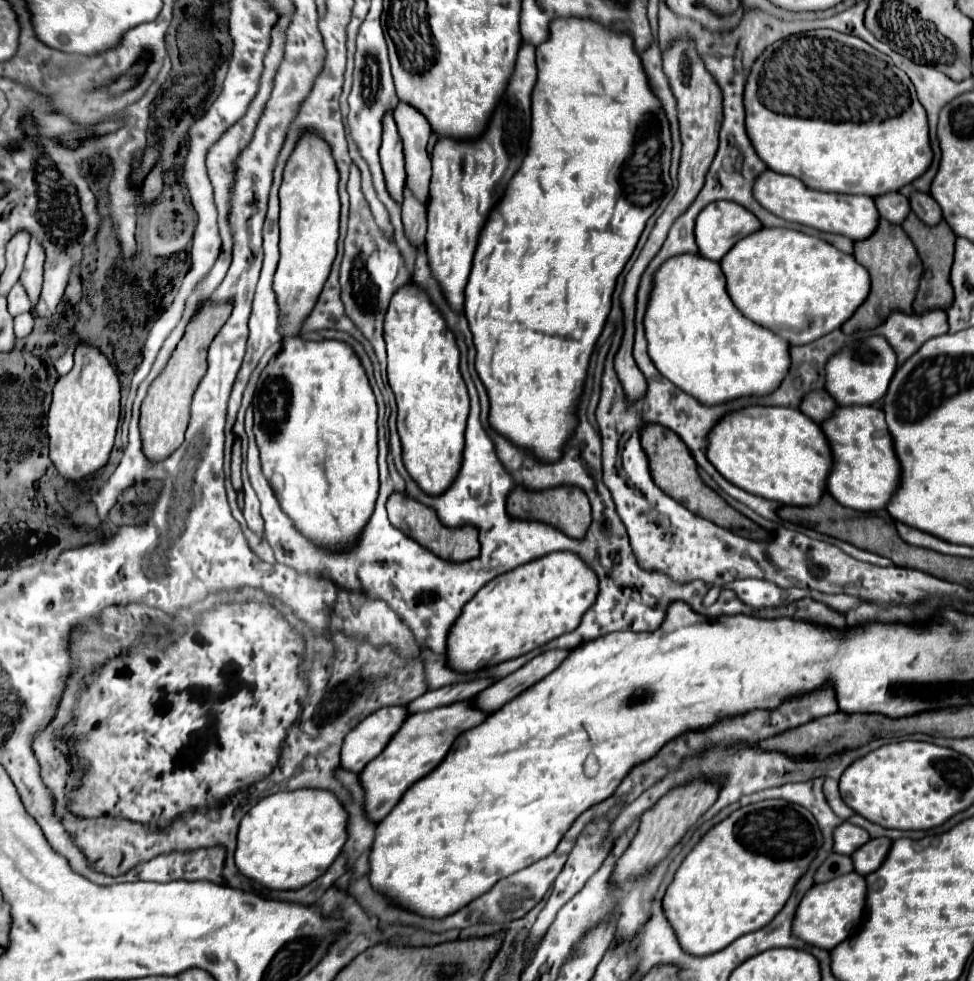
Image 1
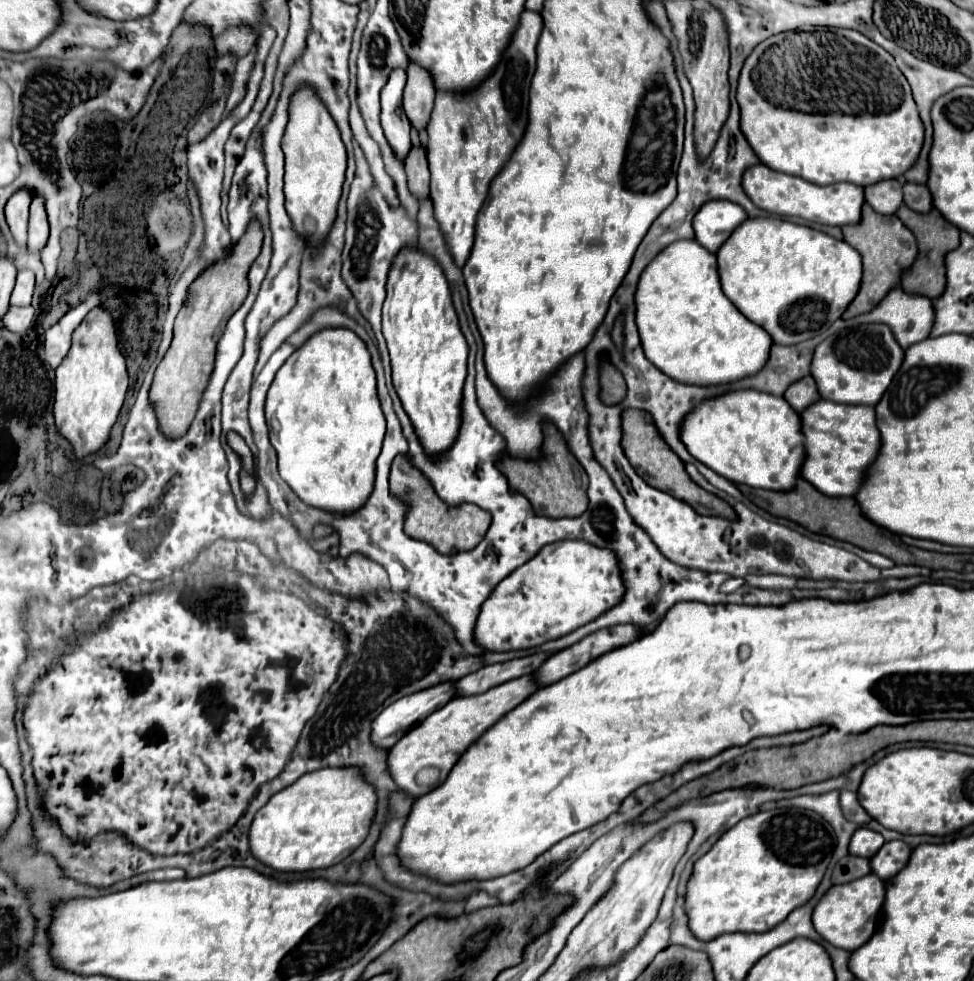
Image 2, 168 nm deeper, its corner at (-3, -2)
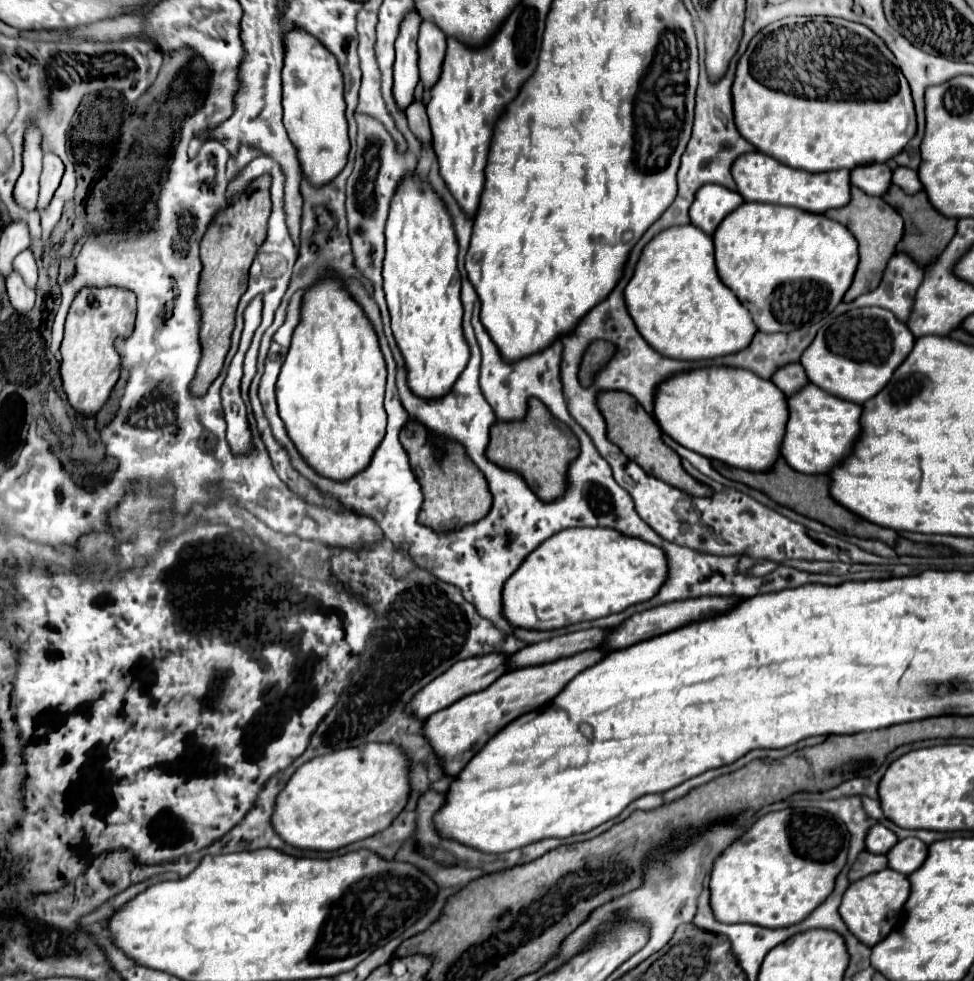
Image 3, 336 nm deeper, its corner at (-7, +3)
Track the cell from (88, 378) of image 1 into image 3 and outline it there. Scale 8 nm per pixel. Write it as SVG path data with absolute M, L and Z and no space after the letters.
M83 288L67 314L65 338L61 342L61 378L63 390L71 406L83 414L95 414L101 410L111 394L111 388L119 380L119 354L113 342L119 336L129 336L135 322L135 294L125 288Z

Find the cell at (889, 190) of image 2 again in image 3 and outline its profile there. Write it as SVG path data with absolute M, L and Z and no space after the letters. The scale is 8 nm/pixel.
M869 164L869 166L857 166L851 170L851 184L861 188L867 194L883 196L887 188L891 186L891 168L887 164Z

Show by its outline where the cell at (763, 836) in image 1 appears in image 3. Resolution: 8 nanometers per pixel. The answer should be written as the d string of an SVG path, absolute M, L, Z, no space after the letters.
M819 808L769 812L717 858L709 882L715 918L725 924L749 922L763 928L799 924L833 892L847 852L849 832L831 814Z

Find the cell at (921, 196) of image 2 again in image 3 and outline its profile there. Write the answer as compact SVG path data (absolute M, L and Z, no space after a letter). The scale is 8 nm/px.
M897 166L893 170L893 184L897 184L905 194L917 194L923 186L919 182L919 176L915 170L911 168L903 168L903 166Z

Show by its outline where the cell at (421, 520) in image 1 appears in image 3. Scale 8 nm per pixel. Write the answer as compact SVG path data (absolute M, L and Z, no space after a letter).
M407 420L401 430L401 444L409 454L411 470L417 476L417 482L423 490L423 506L419 512L419 522L437 530L449 532L455 528L463 528L481 520L491 510L491 496L487 488L487 480L481 470L471 462L465 448L457 442L445 442L441 448L441 456L435 456L435 446L431 444L429 430L419 420Z

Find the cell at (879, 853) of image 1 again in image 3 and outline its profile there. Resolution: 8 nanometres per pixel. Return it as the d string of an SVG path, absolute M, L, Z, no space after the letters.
M919 838L899 840L897 846L893 846L893 850L889 850L889 854L887 854L889 868L909 876L911 872L915 872L925 862L927 850L929 850L929 846L923 842L923 848L921 848Z

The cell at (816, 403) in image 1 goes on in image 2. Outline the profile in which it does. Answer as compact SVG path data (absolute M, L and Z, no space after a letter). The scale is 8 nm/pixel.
M801 379L797 383L793 383L793 387L789 387L789 391L785 393L785 401L797 411L803 413L807 407L811 407L813 403L817 403L821 399L815 381L809 379Z

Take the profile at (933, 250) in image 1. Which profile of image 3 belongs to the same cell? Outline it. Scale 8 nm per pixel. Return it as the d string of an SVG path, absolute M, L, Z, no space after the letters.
M893 184L883 194L883 200L889 202L905 220L905 234L903 234L903 240L897 244L897 252L913 254L917 258L917 262L921 262L923 266L927 266L931 260L935 260L941 254L941 248L945 248L949 244L949 240L955 236L957 220L951 220L951 218L945 218L943 214L937 214L931 208L931 204L927 200L927 194L923 190L913 194L913 196L909 196L899 186Z

